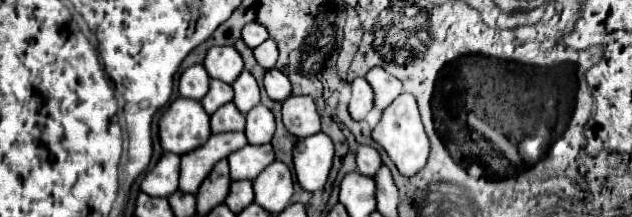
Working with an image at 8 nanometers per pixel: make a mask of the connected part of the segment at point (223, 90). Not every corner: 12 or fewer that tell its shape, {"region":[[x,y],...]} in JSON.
{"region":[[211,79],[203,109],[211,115],[217,107],[233,101],[233,89]]}

